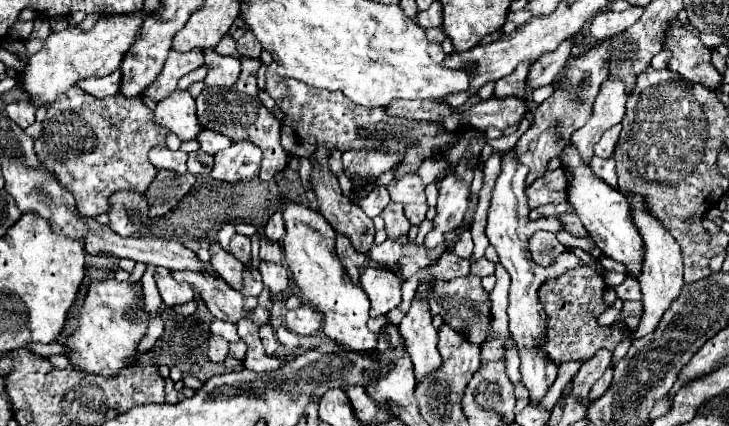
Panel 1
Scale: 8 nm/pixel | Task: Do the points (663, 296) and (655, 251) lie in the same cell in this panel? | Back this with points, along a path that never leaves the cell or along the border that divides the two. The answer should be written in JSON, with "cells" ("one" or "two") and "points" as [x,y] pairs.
{"cells":"one","points":[[656,275]]}

